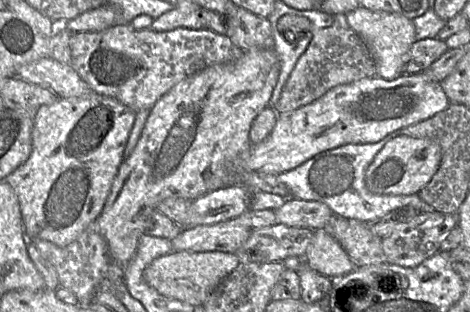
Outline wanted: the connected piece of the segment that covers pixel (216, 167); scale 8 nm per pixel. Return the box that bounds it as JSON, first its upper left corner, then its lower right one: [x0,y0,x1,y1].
[96,49,292,269]

